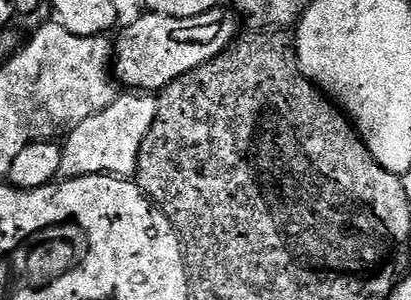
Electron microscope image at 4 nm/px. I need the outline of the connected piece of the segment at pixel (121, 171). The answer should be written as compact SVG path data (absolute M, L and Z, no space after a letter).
M125 94L113 101L103 112L83 120L64 139L59 160L62 179L82 178L92 174L111 174L119 178L136 175L139 148L151 132L151 124L157 115L157 98L149 94Z

